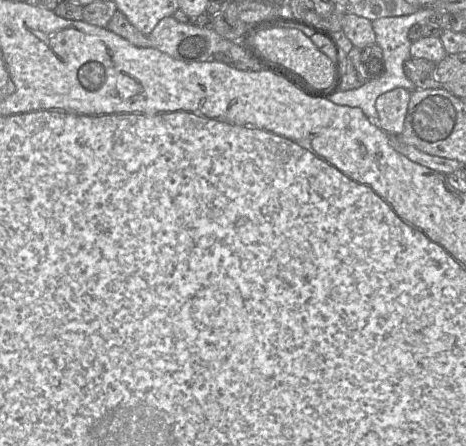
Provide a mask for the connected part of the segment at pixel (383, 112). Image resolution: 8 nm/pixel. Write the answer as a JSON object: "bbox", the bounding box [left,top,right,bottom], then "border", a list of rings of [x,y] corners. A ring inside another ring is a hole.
{"bbox":[376,87,410,136],"border":[[[397,87],[376,99],[377,124],[390,136],[399,136],[404,129],[410,95],[409,90]]]}

